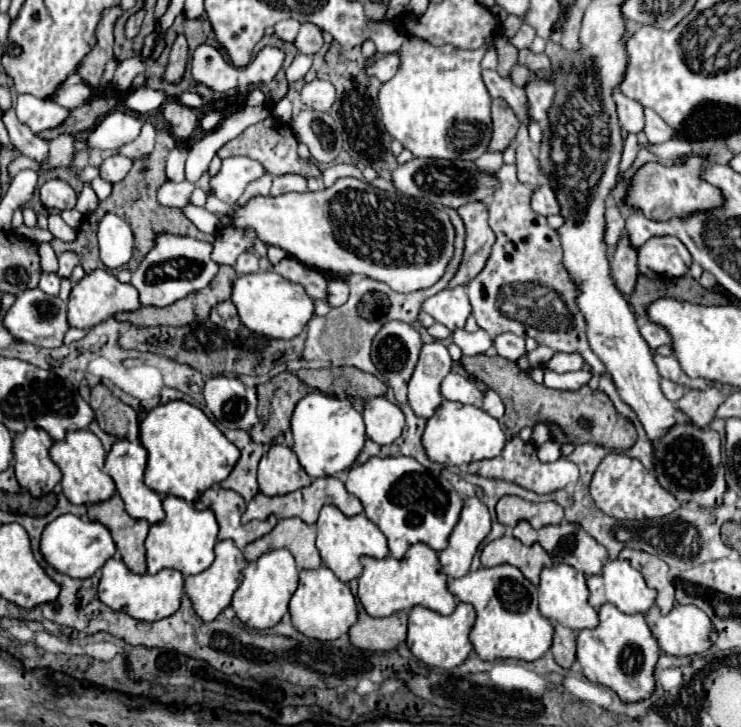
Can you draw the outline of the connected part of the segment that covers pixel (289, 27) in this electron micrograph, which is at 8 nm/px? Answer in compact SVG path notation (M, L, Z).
M282 20L282 22L278 22L278 24L274 26L274 32L276 32L276 36L278 36L280 40L292 42L292 40L296 38L298 28L300 28L300 22L298 22L298 20Z

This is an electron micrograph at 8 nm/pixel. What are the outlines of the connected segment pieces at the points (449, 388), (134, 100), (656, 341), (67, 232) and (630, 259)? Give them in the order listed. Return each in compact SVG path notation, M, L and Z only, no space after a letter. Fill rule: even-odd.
M450 372L442 384L440 384L440 394L446 400L456 400L462 404L472 404L472 406L482 406L482 392L470 384L464 376L458 376Z
M142 86L138 90L134 90L126 102L124 102L124 108L130 110L130 112L138 112L138 114L146 114L146 112L152 112L156 110L162 102L166 102L168 98L162 94L162 92L152 92L150 88Z
M644 322L644 324L640 326L640 334L642 334L642 338L648 342L648 346L650 346L652 350L656 350L656 348L662 346L662 344L670 344L668 332L664 332L664 328L660 328L658 324Z
M48 216L48 220L50 220L48 230L54 234L54 238L60 238L64 242L72 242L76 238L76 232L60 216Z
M622 232L616 250L610 258L610 272L612 278L616 280L616 286L622 294L628 296L628 292L632 292L632 284L636 284L636 276L638 276L638 264L636 264L638 252L636 248L630 244L628 234Z

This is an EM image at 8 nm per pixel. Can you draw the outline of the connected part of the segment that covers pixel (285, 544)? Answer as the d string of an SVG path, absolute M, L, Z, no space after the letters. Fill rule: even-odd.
M286 518L286 520L278 520L272 532L248 544L244 548L244 558L252 562L270 550L286 548L294 554L298 570L320 568L322 558L314 542L316 542L316 526L304 524L300 518Z

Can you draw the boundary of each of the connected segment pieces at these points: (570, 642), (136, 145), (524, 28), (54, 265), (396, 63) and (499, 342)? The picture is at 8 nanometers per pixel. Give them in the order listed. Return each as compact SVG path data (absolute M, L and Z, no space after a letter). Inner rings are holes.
M556 624L550 652L556 660L556 664L560 664L562 668L570 668L572 662L576 660L576 632L566 626Z
M144 122L140 134L136 140L120 146L116 152L130 158L130 160L138 160L138 158L148 158L154 150L154 138L156 138L156 130L150 122Z
M523 22L518 33L509 39L509 42L518 50L528 48L535 38L535 30L527 23Z
M40 244L38 252L40 252L42 270L44 270L44 272L56 272L56 270L58 270L58 256L56 256L56 252L52 250L52 246L50 246L50 244Z
M388 54L388 56L382 56L378 60L372 60L372 64L366 66L366 72L370 76L376 76L380 82L386 82L396 74L398 68L400 68L400 56Z
M506 332L506 334L500 334L494 338L494 348L498 350L500 356L504 356L506 360L518 360L526 354L524 350L524 338L512 334L512 332Z

